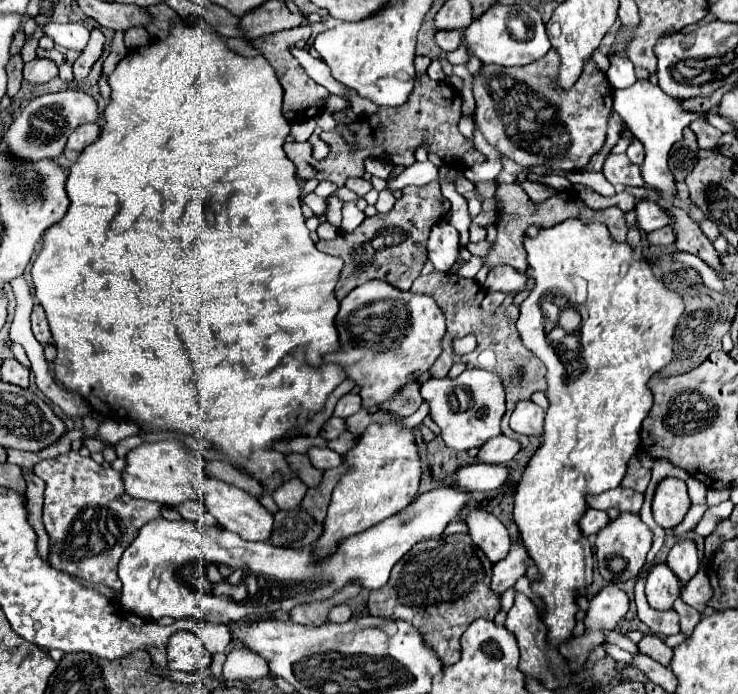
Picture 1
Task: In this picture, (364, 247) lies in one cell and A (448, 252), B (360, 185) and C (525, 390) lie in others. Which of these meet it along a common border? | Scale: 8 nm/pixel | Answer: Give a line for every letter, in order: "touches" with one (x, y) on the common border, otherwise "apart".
A: touches (428, 236)
B: apart
C: touches (413, 282)

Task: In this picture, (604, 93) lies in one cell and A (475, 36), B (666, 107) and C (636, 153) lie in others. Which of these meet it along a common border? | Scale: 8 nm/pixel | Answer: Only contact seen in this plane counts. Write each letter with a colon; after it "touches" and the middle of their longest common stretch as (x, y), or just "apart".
A: touches (505, 66)
B: touches (612, 99)
C: apart

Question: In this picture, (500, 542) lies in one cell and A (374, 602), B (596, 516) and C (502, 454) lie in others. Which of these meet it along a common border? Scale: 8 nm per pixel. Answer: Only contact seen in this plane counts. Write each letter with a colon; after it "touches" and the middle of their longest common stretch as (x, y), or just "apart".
A: touches (480, 548)
B: apart
C: apart

